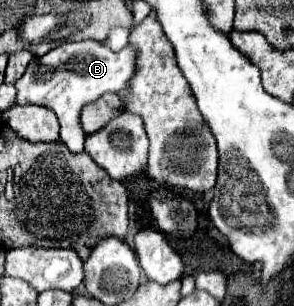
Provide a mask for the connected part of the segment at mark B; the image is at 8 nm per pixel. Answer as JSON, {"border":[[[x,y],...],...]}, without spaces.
{"border":[[[84,40],[84,42],[66,42],[54,50],[50,50],[48,54],[34,58],[30,62],[30,66],[26,68],[24,76],[20,76],[16,80],[16,102],[34,102],[46,108],[52,108],[60,120],[60,140],[70,148],[70,152],[82,152],[84,150],[84,130],[80,126],[80,110],[88,104],[98,100],[102,94],[106,92],[118,92],[124,86],[128,86],[132,74],[134,74],[134,64],[136,64],[136,50],[132,46],[126,46],[120,52],[112,52],[106,44],[102,42],[94,42],[94,40]]]}

